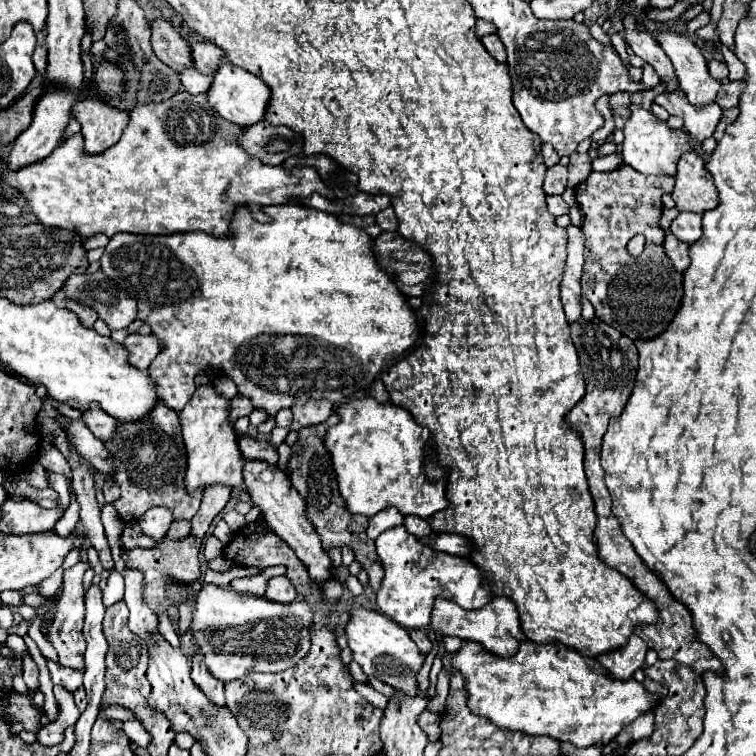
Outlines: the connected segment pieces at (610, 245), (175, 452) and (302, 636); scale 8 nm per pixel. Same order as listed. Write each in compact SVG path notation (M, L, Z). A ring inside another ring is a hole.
M628 164L614 172L592 172L576 186L576 202L584 216L582 234L586 238L582 294L592 302L598 318L632 340L660 334L674 318L682 300L682 274L674 270L662 250L664 230L660 228L660 198L664 192L672 192L672 188L672 176L644 176ZM634 234L644 234L646 238L644 252L638 258L626 252L626 242Z
M160 400L154 410L148 412L146 420L118 420L116 438L112 438L112 442L104 442L104 448L112 452L112 462L116 462L116 470L110 474L110 478L120 486L120 498L114 508L126 524L136 522L146 510L154 506L166 506L172 510L174 518L184 520L190 520L198 512L202 490L188 494L182 484L186 470L186 450L180 434L178 414L168 410L168 406L164 406Z
M166 578L166 594L174 610L194 598L190 634L200 654L204 654L208 672L222 682L242 678L250 672L282 672L292 668L310 650L310 626L314 614L306 602L298 600L282 606L266 598L240 594L214 584L204 584L194 592L192 586L172 582L172 578Z

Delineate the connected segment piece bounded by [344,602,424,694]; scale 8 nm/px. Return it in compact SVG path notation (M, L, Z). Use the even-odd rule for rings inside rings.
M350 604L350 620L344 628L346 638L348 638L348 648L352 650L354 660L362 666L364 674L372 674L376 678L380 678L382 682L386 682L392 688L400 688L406 694L416 694L416 672L422 668L424 656L420 654L418 646L410 640L408 632L398 624L392 622L392 618L376 612L376 610L368 610L362 604Z

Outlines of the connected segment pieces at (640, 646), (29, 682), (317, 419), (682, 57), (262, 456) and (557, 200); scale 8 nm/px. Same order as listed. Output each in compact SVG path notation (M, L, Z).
M632 634L632 638L628 640L628 644L624 648L602 654L598 660L612 678L630 680L634 676L634 672L644 666L646 652L648 652L648 648L644 646L644 642L636 634Z
M21 654L20 658L22 658L23 663L23 680L26 683L27 687L32 690L36 691L39 689L39 670L36 663L33 661L32 657L29 654Z
M310 398L306 404L292 406L292 412L294 412L294 420L290 424L290 430L300 430L304 426L324 422L332 414L332 402Z
M672 30L662 32L658 36L658 44L672 60L676 76L680 72L680 88L686 94L688 102L692 102L694 106L708 106L716 102L716 94L722 82L714 80L708 74L708 66L700 48L688 36Z
M238 434L238 446L240 446L240 452L244 458L266 460L268 464L278 462L276 448L272 448L272 444L266 440L256 440L256 438L250 438L246 434Z
M548 196L546 198L546 204L548 204L548 210L552 216L560 216L560 214L568 214L570 206L562 200L562 196Z

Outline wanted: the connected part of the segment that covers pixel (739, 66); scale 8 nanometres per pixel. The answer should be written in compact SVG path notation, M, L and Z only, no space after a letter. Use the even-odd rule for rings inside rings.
M721 45L720 50L723 56L723 60L729 69L728 79L730 81L743 80L746 75L746 70L742 62L735 56L733 51L731 51L726 46Z

